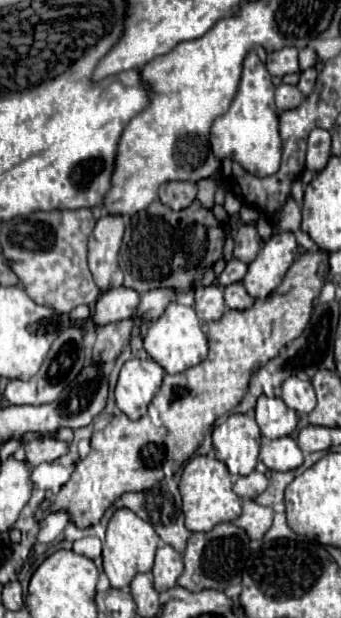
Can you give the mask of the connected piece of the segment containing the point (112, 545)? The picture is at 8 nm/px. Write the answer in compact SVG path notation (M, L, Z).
M117 509L107 525L107 537L102 551L103 571L109 577L111 587L115 589L127 587L137 573L151 571L157 545L159 545L159 535L147 521L139 519L131 509Z

